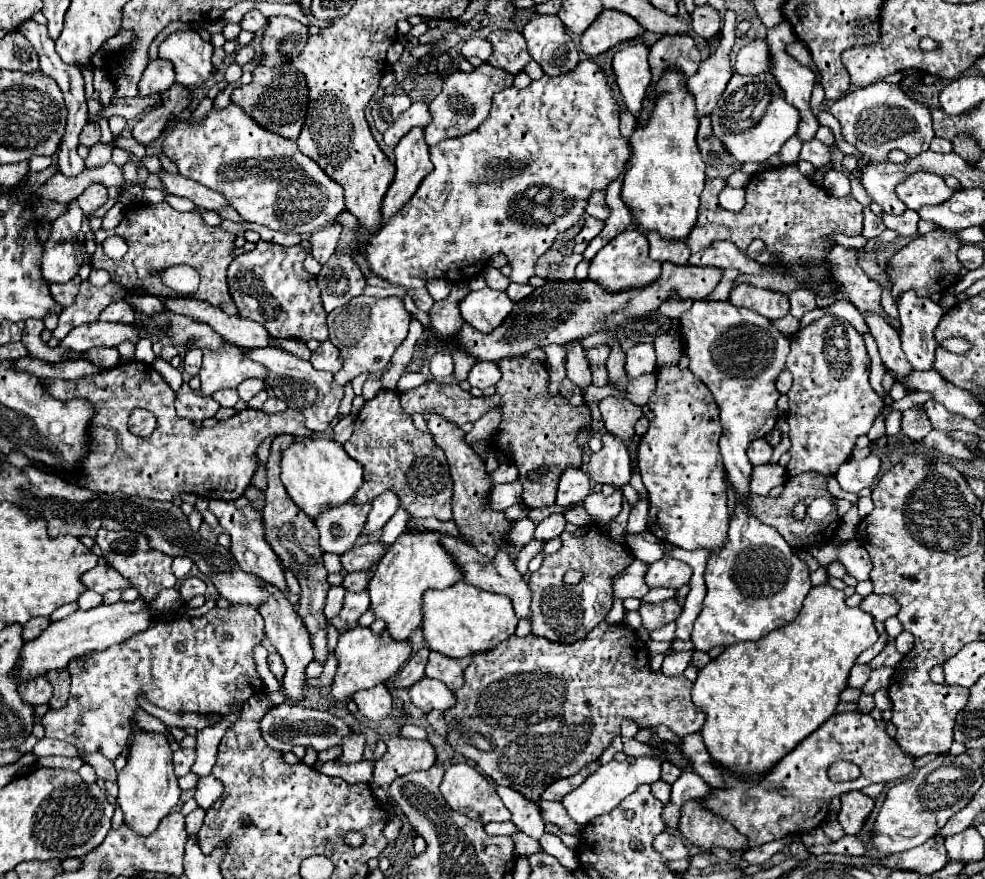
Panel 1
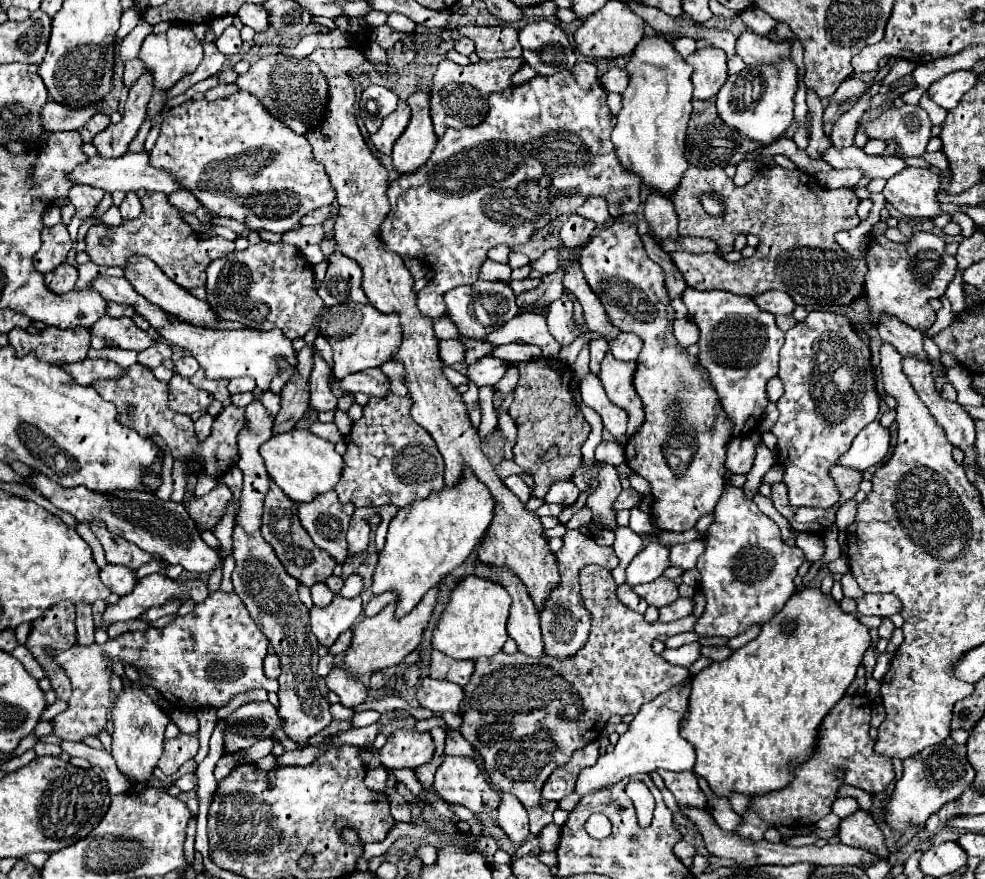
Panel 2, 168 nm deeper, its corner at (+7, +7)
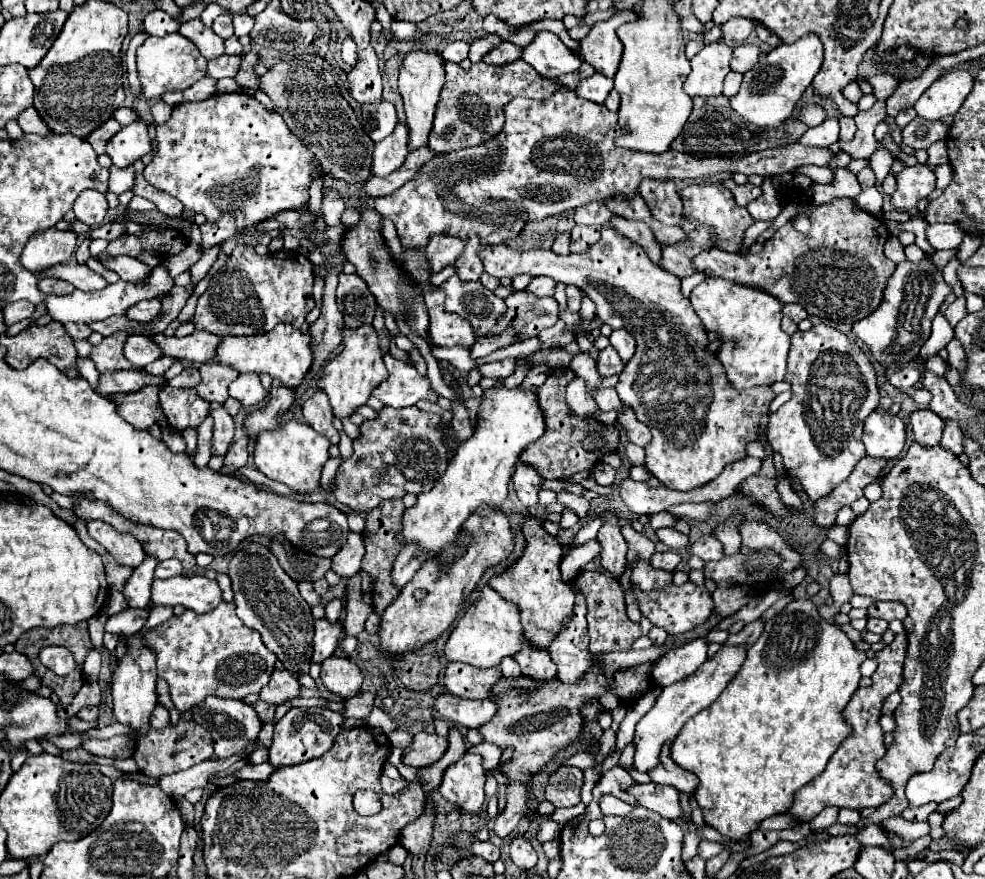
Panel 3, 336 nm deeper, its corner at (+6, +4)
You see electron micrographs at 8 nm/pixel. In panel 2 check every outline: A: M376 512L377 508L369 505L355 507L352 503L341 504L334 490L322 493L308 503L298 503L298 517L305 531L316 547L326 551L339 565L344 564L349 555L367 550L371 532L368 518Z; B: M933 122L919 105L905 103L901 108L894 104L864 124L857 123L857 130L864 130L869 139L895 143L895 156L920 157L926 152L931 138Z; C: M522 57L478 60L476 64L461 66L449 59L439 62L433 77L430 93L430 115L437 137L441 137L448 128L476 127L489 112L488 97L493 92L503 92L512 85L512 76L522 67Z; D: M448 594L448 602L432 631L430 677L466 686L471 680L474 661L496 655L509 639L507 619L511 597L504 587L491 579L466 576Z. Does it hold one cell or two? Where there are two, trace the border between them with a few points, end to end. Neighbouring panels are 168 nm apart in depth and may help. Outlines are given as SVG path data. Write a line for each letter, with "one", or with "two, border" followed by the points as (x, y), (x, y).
A: two, border (355, 507), (345, 534), (349, 554)
B: one
C: one
D: two, border (432, 649), (437, 649), (450, 657), (468, 658), (473, 661)

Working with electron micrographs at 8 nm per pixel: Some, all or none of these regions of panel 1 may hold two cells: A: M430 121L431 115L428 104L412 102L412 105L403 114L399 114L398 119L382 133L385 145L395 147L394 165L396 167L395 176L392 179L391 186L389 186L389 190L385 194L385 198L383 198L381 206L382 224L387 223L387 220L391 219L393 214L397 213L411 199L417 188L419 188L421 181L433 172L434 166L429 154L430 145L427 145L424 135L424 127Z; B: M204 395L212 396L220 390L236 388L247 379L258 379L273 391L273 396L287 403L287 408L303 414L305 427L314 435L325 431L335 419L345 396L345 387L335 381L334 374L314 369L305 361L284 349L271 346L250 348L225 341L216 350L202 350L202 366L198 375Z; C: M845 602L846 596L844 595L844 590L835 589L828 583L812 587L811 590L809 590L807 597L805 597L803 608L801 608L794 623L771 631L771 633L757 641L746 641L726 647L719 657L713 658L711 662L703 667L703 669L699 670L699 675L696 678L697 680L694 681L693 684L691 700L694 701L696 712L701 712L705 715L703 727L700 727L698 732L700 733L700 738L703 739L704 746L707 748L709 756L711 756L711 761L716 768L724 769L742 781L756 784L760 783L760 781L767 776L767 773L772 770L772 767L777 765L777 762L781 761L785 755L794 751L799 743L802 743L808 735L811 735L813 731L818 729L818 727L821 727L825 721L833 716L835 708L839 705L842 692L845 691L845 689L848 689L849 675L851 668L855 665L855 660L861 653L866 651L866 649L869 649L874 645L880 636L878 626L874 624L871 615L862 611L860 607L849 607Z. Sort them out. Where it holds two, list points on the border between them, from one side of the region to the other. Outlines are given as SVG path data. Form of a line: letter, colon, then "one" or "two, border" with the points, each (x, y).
A: two, border (423, 128), (421, 126), (414, 126), (395, 146)
B: two, border (247, 349), (246, 353), (266, 368), (269, 386)
C: one

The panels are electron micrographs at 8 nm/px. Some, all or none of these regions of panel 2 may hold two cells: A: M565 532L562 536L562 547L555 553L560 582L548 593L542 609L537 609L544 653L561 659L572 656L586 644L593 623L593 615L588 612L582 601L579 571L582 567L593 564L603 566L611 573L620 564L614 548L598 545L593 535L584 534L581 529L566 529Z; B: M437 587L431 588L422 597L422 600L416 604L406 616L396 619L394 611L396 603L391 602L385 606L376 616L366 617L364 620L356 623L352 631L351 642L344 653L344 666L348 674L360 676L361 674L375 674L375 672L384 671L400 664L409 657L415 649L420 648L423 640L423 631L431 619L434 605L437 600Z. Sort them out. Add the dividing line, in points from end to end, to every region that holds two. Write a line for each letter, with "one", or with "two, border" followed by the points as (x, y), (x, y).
A: one
B: one

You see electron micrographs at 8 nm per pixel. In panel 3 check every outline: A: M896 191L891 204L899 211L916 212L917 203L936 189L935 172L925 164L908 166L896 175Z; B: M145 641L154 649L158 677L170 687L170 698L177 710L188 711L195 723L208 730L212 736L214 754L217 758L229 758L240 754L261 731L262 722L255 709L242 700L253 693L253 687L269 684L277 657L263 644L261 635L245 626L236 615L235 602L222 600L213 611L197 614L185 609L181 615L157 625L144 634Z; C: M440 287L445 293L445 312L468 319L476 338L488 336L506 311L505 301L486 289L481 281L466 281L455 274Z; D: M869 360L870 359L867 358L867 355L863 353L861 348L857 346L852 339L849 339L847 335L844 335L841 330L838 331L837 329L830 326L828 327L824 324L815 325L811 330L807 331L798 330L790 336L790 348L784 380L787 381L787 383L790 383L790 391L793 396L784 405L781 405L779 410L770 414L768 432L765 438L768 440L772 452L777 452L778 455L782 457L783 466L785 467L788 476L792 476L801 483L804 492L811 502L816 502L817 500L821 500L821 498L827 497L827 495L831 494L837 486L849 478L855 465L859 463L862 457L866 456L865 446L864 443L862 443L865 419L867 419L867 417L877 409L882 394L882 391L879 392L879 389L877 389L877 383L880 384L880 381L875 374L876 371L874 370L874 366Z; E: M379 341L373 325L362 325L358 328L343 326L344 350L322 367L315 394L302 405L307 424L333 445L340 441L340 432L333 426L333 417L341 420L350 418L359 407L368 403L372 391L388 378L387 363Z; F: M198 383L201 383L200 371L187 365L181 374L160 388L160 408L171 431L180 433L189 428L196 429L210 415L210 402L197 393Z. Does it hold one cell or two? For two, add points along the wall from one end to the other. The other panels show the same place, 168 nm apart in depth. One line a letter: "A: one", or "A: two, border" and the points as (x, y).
A: one
B: two, border (241, 700), (209, 695), (197, 705), (187, 710)
C: one
D: one
E: two, border (317, 390), (320, 390), (326, 396), (333, 416)
F: two, border (168, 384), (175, 387), (195, 388)

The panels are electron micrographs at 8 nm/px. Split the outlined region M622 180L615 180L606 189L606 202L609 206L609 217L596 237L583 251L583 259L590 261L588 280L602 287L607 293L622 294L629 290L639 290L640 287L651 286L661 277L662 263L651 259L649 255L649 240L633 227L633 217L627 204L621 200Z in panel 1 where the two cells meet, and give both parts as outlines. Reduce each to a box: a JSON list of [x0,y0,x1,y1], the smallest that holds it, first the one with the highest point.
[[583,180,633,261],[588,227,662,294]]

